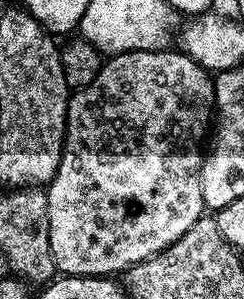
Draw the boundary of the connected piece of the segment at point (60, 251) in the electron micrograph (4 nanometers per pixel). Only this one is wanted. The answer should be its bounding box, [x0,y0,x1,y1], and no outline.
[47,48,215,277]

